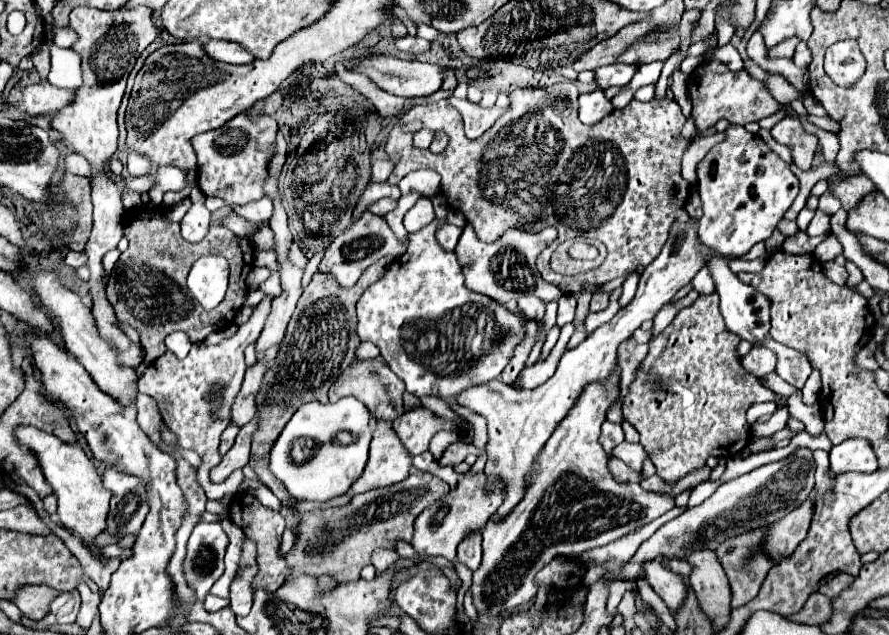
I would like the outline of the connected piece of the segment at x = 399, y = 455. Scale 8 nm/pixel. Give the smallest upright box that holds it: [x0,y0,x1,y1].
[350,421,412,493]

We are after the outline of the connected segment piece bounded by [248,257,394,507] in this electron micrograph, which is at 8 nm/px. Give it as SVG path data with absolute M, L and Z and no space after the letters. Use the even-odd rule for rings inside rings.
M382 257L372 267L368 267L358 283L352 289L342 289L332 275L316 271L310 285L304 289L298 307L288 323L286 335L282 339L280 351L276 359L270 363L264 383L260 387L260 395L256 395L256 409L258 409L258 429L252 435L252 451L250 451L250 467L256 471L258 479L274 491L274 495L282 501L284 507L290 505L290 495L282 487L282 483L268 471L268 451L274 443L276 435L280 435L282 427L294 415L294 411L308 403L308 401L328 401L328 389L352 361L354 351L358 347L356 335L356 301L360 299L362 291L376 283L384 271L390 267L394 257ZM316 309L326 309L324 313L316 315Z

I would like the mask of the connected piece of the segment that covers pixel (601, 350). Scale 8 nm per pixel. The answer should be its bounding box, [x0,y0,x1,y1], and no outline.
[458,221,714,519]

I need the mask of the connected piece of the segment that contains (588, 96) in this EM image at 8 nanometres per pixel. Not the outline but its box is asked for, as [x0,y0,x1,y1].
[578,89,612,125]

